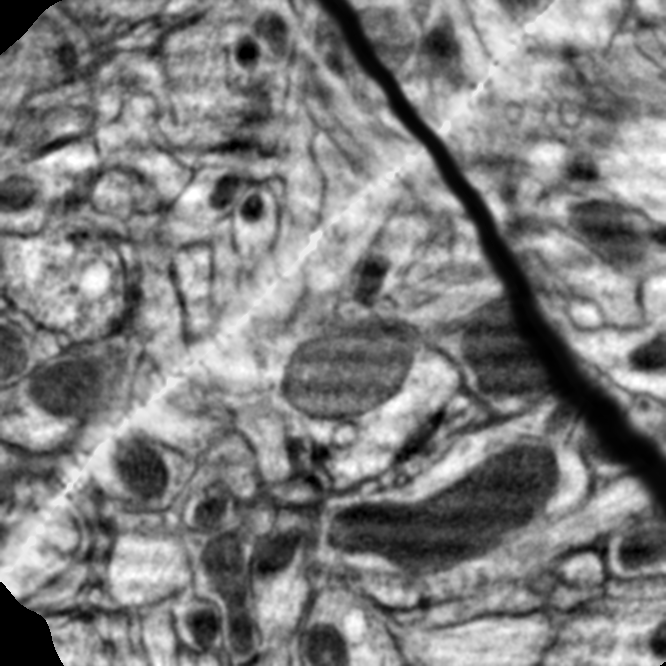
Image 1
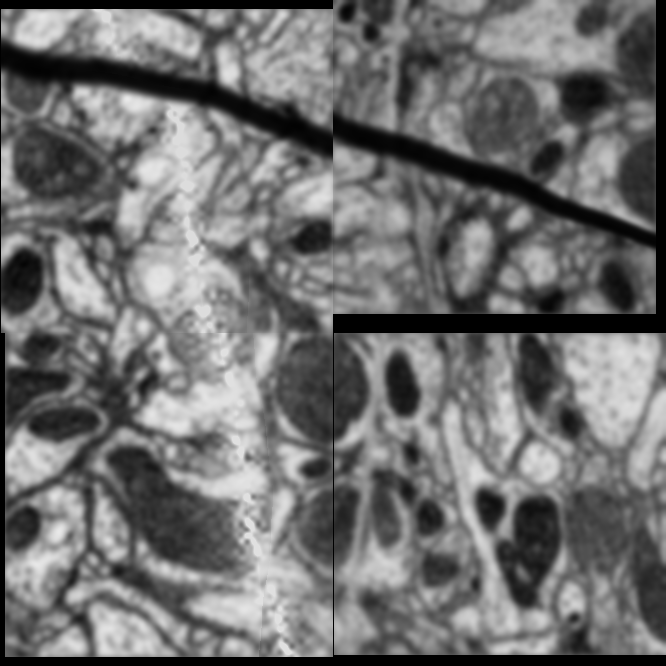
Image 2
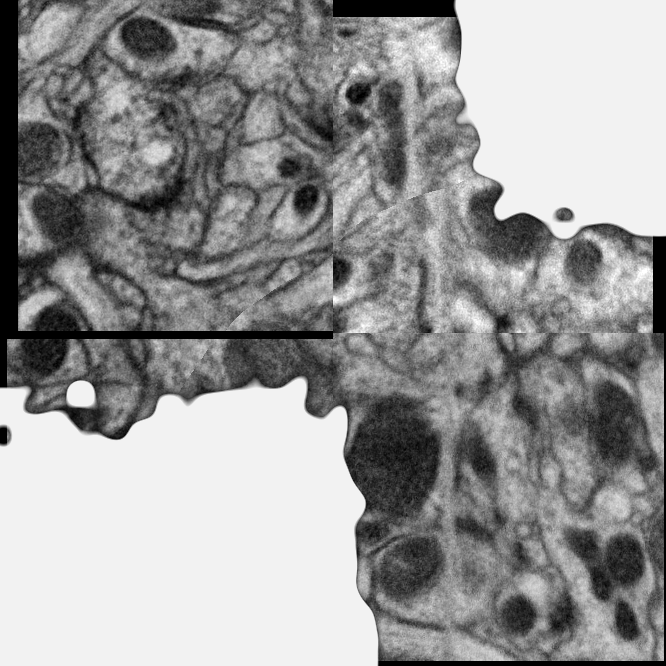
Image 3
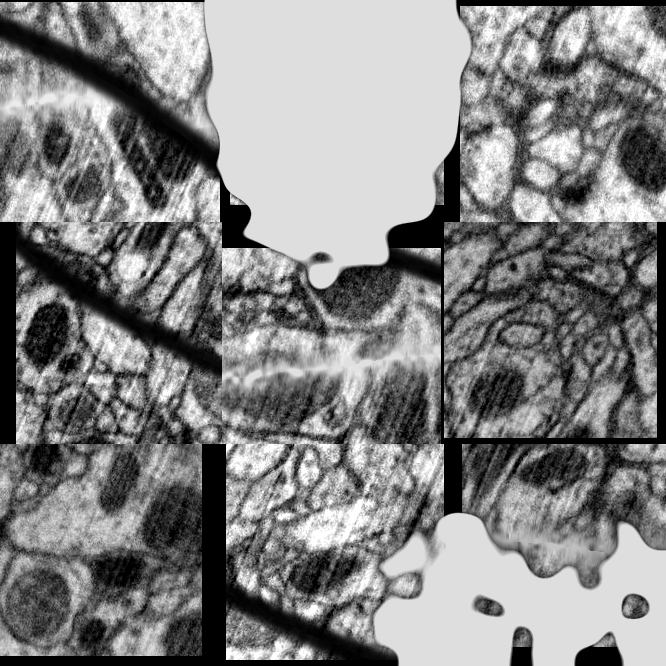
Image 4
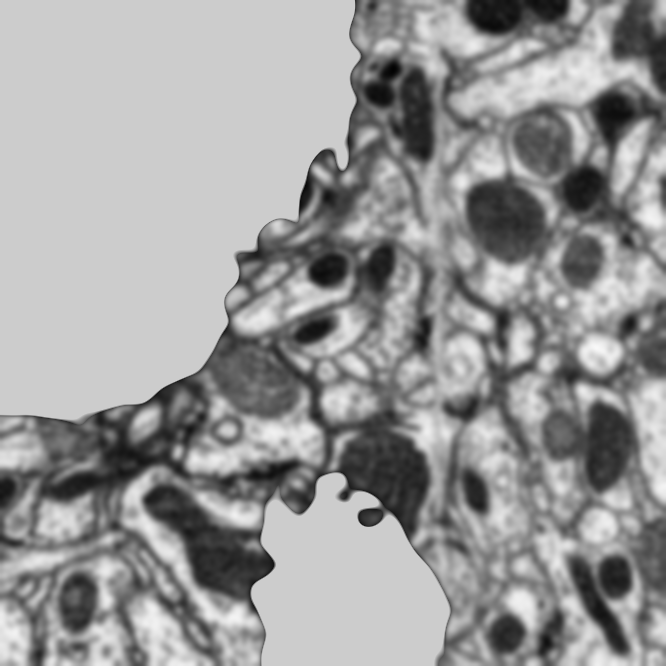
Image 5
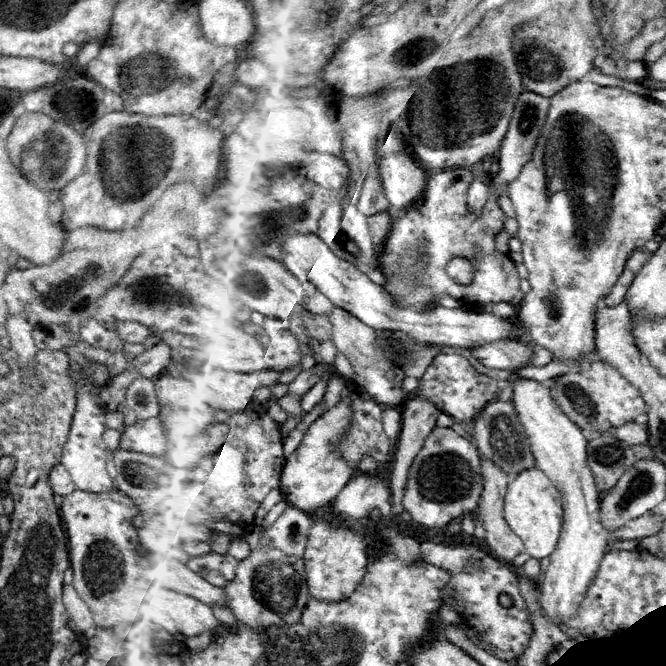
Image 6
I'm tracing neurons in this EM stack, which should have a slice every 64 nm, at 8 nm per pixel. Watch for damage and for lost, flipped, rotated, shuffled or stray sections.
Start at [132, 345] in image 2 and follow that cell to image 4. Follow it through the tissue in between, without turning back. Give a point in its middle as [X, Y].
[171, 365]

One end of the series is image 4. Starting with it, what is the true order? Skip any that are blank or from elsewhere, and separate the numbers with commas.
4, 2, 1, 3, 5, 6

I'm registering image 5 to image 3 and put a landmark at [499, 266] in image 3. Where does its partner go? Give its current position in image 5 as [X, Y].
[499, 260]

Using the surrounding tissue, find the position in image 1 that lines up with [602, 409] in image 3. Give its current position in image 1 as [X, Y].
[597, 229]

